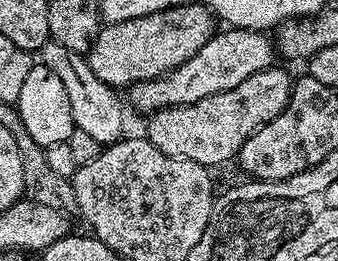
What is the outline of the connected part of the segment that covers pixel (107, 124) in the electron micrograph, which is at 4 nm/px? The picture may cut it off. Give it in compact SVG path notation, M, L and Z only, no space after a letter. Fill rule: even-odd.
M49 40L38 51L38 58L43 66L50 68L50 72L57 74L58 80L62 80L62 85L66 87L66 96L70 96L70 112L77 130L89 133L101 144L119 142L125 137L124 106L116 95L119 93L94 76L94 68L90 68L85 55L70 52L70 48L62 48L62 44Z

